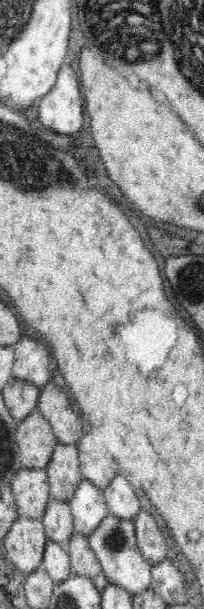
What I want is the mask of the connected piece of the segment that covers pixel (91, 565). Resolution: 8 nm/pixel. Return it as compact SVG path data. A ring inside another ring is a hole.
M74 533L66 547L70 554L71 569L74 575L87 577L91 580L101 576L102 567L87 536Z

